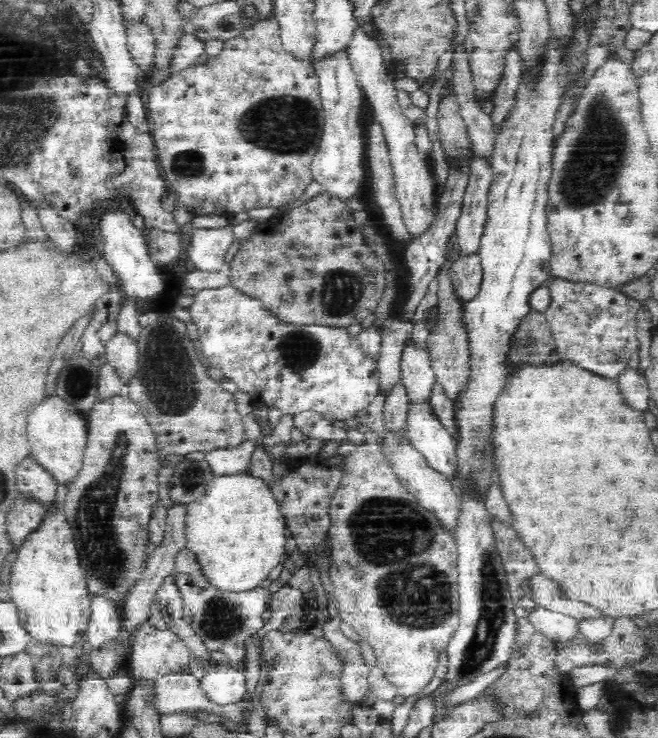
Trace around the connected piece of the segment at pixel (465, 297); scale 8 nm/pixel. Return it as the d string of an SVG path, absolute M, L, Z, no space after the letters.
M478 255L461 257L452 271L456 293L464 303L472 301L479 294L483 280L483 268Z

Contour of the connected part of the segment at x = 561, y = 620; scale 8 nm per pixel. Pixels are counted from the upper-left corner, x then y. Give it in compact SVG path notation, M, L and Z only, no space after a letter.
M542 607L527 609L528 620L533 627L553 642L566 640L574 631L578 631L576 619L571 616L546 610Z

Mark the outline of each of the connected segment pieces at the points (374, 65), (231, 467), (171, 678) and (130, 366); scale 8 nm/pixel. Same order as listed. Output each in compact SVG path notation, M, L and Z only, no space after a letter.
M357 28L345 53L356 73L358 84L361 86L366 100L370 102L374 116L382 123L394 177L396 177L395 191L403 222L412 239L419 240L422 236L428 235L428 232L432 229L435 220L436 196L432 195L434 194L433 183L429 182L429 165L416 150L414 122L398 106L393 89L393 77L390 75L388 67L386 67L386 62L382 58L377 43Z
M247 436L234 448L220 448L204 453L203 459L214 477L234 476L247 472L250 460L259 445L257 437Z
M176 668L165 673L160 684L156 686L157 705L160 713L184 713L190 710L210 710L210 713L220 714L224 708L216 708L205 700L203 692L198 688L198 679L189 669Z
M116 332L108 341L105 355L107 363L115 369L118 378L126 387L139 368L139 350L136 342L129 336Z

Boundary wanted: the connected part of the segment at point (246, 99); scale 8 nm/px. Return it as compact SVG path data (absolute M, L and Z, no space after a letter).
M273 18L250 24L238 36L223 41L222 50L216 56L208 57L205 64L192 65L182 72L172 74L164 84L154 86L149 90L148 103L145 107L147 108L149 133L152 135L153 145L158 154L157 161L159 168L162 168L162 177L193 215L218 214L229 217L237 212L248 212L252 208L270 207L272 210L277 210L278 207L300 198L313 180L310 165L318 150L325 124L318 73L308 60L284 50L280 27Z

